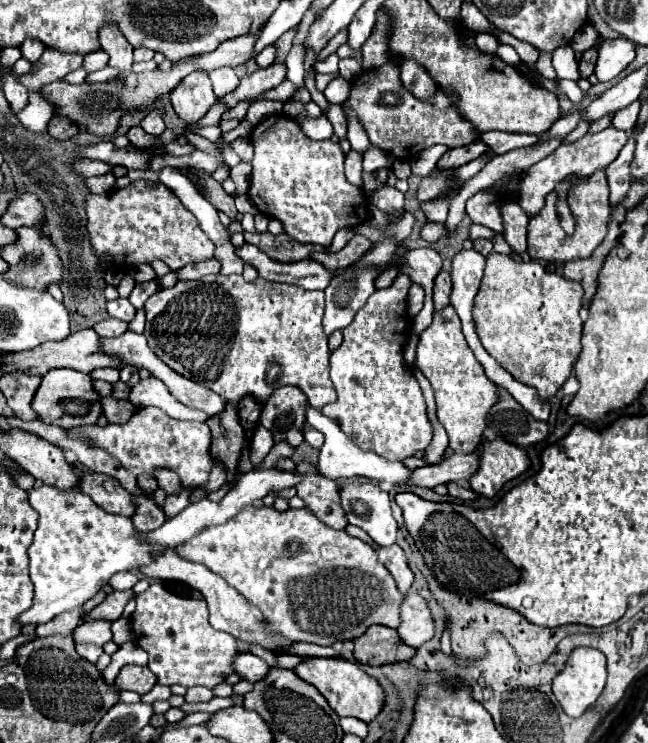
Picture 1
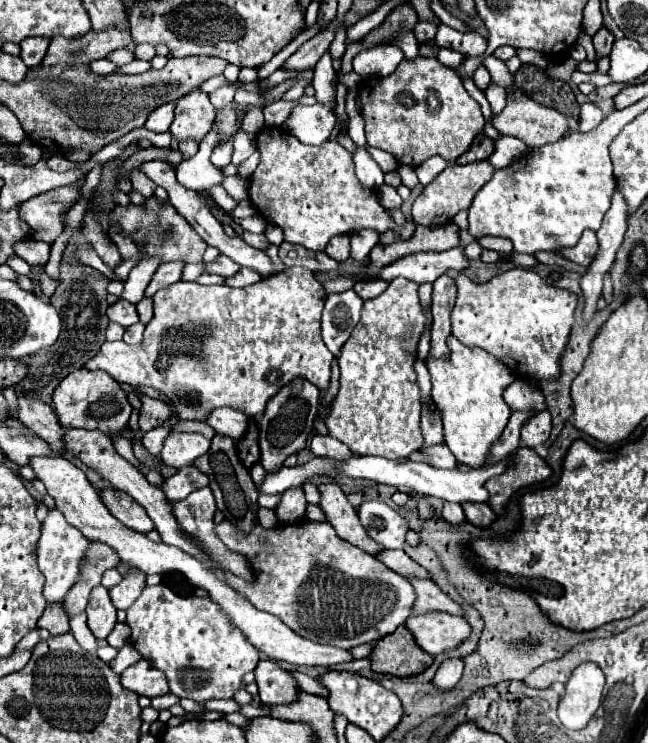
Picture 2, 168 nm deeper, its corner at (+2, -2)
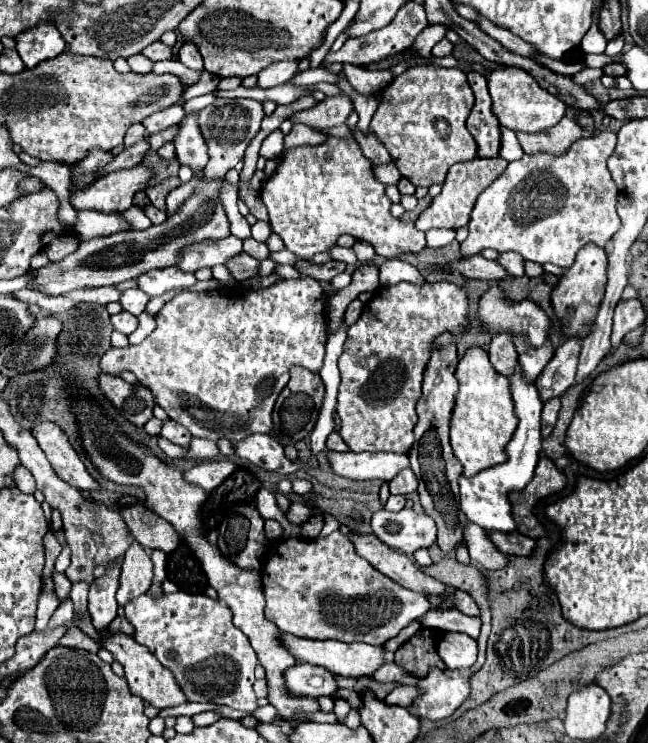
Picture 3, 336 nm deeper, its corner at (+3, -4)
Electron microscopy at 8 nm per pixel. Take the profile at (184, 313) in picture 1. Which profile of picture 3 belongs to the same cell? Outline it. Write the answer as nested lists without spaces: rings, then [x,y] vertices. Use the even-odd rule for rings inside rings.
[[[299,277],[299,279],[285,279],[285,281],[277,281],[271,287],[265,289],[251,289],[251,287],[233,287],[233,289],[219,289],[219,291],[183,291],[177,293],[171,301],[167,301],[161,311],[155,315],[155,331],[139,345],[127,345],[123,349],[115,349],[111,347],[99,361],[99,367],[103,373],[109,375],[121,375],[123,371],[131,371],[137,375],[139,383],[143,387],[147,387],[153,395],[155,401],[167,411],[167,415],[181,423],[185,429],[189,429],[189,433],[193,437],[203,437],[203,439],[211,439],[217,441],[221,437],[229,439],[229,441],[237,441],[237,437],[245,437],[245,433],[269,433],[271,429],[271,411],[275,405],[275,399],[279,397],[279,393],[283,391],[283,387],[289,381],[289,369],[291,365],[299,365],[309,369],[311,373],[319,373],[323,367],[323,359],[325,359],[325,347],[327,341],[327,317],[326,306],[328,296],[325,294],[321,283],[313,277]]]

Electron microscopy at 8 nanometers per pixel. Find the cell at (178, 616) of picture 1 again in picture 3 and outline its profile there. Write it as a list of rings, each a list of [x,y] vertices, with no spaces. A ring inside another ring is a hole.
[[[185,591],[161,593],[159,597],[145,593],[125,605],[125,617],[135,627],[133,639],[145,645],[173,673],[187,701],[213,701],[241,711],[257,709],[253,691],[257,653],[245,633],[233,625],[231,611],[219,599]]]

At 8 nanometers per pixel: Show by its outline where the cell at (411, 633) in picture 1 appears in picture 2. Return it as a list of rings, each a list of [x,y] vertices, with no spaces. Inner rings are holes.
[[[448,613],[412,615],[406,621],[406,627],[414,633],[416,643],[430,655],[440,655],[456,649],[472,633],[472,627],[466,619]]]

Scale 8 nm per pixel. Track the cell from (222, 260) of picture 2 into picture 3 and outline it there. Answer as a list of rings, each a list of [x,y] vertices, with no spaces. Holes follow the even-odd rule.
[[[239,253],[237,257],[233,257],[233,259],[229,259],[229,261],[225,263],[225,267],[229,269],[229,273],[231,273],[237,281],[245,281],[245,279],[249,279],[249,277],[255,277],[257,265],[259,265],[259,261],[253,259],[251,255],[247,255],[247,253]]]

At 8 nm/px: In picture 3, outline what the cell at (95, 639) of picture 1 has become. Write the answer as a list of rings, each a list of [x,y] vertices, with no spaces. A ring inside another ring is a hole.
[[[113,565],[107,569],[103,577],[95,579],[93,585],[89,587],[89,613],[91,623],[97,631],[105,629],[117,617],[117,601],[115,601],[117,581],[119,581],[119,565]]]

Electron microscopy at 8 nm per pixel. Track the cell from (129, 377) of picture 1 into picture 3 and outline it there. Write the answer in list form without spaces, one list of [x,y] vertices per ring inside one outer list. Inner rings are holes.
[[[173,419],[163,421],[161,437],[163,437],[163,439],[169,439],[171,443],[177,443],[177,445],[189,445],[189,441],[191,441],[187,429],[185,429],[183,425],[177,425]]]

